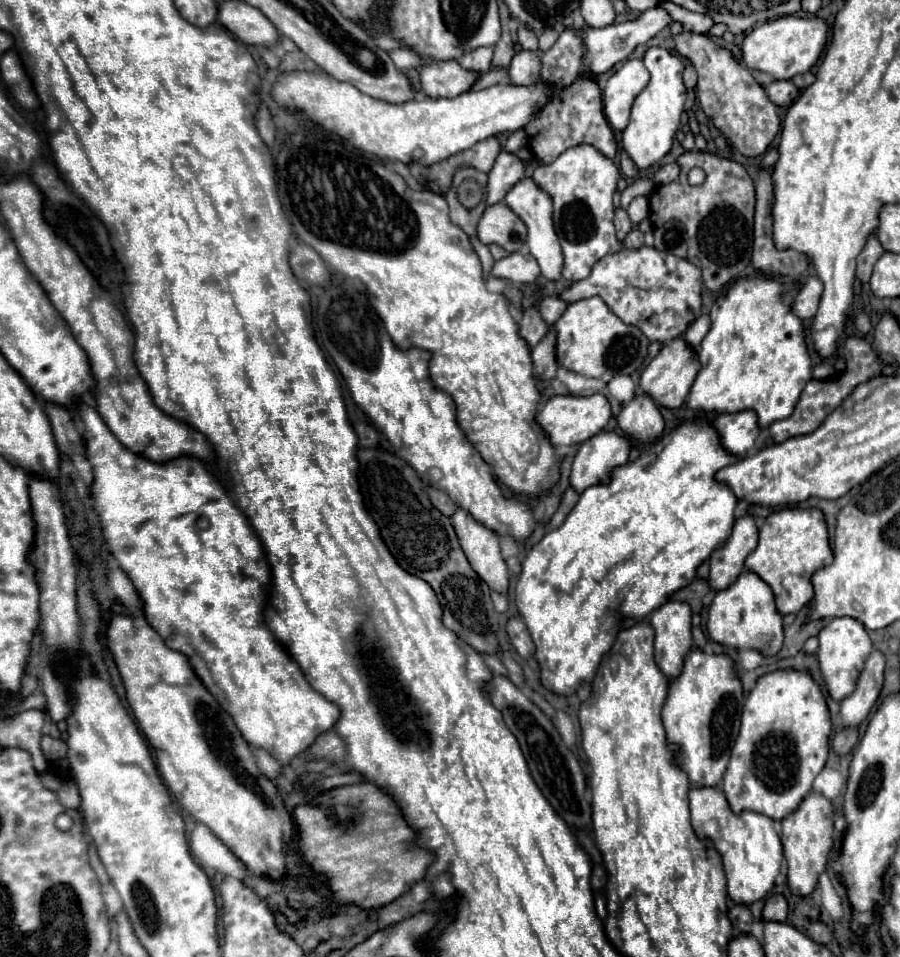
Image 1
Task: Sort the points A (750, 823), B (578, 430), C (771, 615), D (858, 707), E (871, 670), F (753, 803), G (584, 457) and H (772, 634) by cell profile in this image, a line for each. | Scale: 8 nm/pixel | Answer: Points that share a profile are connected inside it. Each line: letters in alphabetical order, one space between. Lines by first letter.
A
B
C H
D E
F
G

